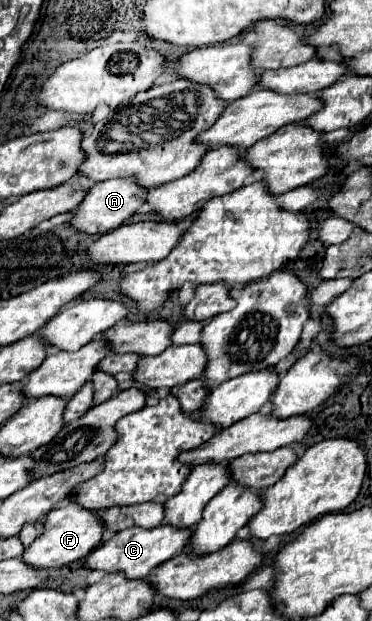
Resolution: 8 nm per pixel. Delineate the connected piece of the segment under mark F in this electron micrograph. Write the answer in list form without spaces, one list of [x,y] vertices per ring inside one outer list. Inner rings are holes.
[[[69,501],[63,507],[53,509],[47,515],[43,535],[25,549],[23,561],[27,565],[45,567],[45,569],[63,567],[63,565],[69,565],[73,561],[81,561],[87,557],[87,553],[91,553],[97,545],[103,543],[105,529],[107,527],[103,523],[101,511],[91,511],[91,509],[85,509],[83,505],[79,505],[77,501]]]

